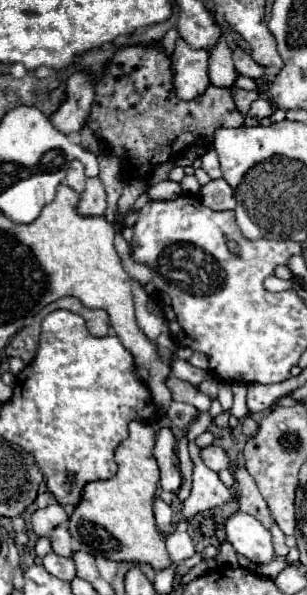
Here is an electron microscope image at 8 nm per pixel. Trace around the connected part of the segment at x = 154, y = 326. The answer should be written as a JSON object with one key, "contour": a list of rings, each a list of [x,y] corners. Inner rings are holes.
{"contour":[[[132,281],[132,295],[134,295],[134,305],[136,305],[136,321],[140,331],[148,337],[148,339],[158,339],[160,333],[168,333],[168,321],[164,317],[156,317],[152,313],[148,313],[146,309],[146,301],[148,295],[144,293],[142,285],[138,285],[136,281]]]}

